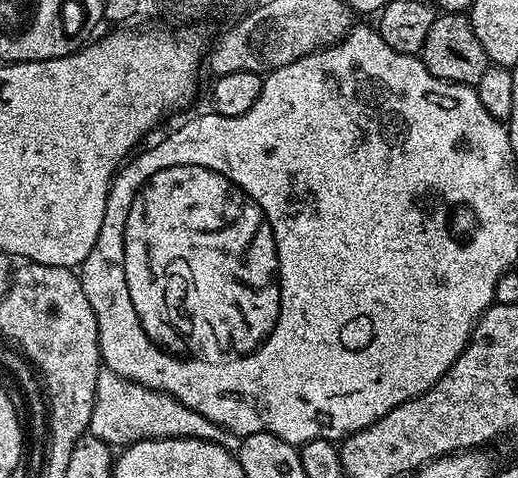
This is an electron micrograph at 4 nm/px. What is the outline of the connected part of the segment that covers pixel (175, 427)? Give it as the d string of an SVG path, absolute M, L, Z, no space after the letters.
M107 368L101 369L94 388L94 412L90 412L88 433L113 448L131 446L147 438L193 438L210 440L210 444L218 444L234 455L240 452L241 435L214 424L214 420L206 420L206 416L194 412L194 408L186 408L174 396L126 380Z

